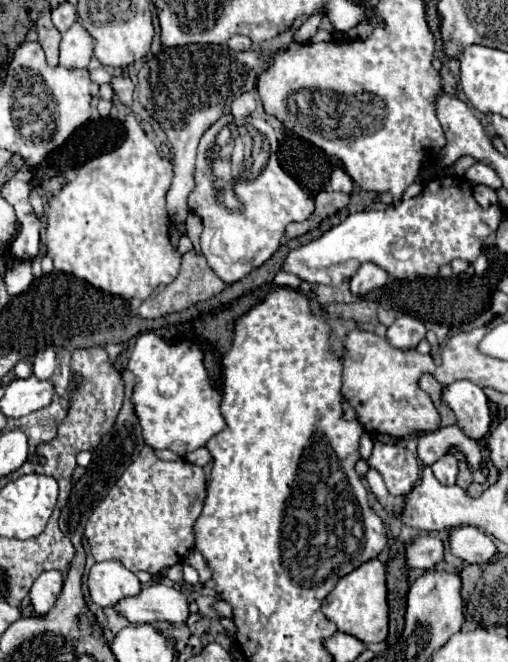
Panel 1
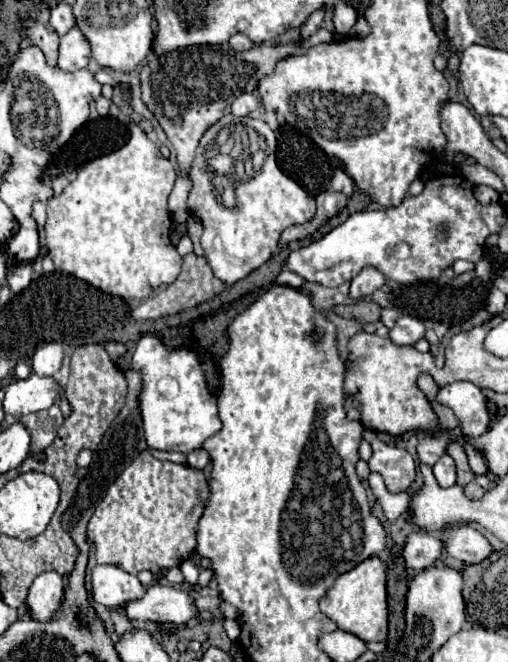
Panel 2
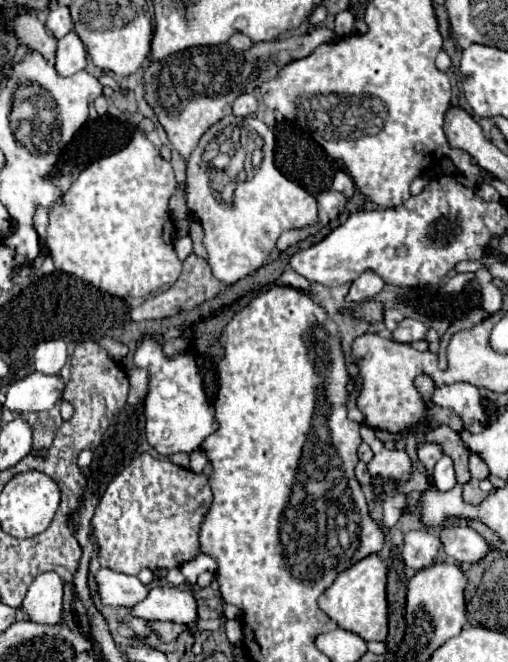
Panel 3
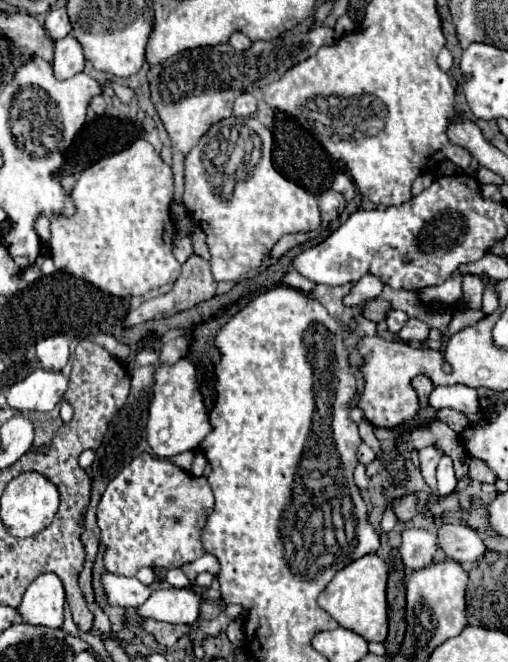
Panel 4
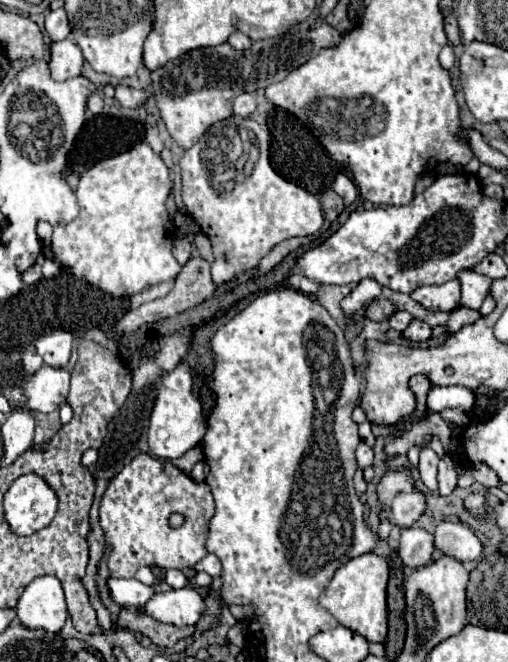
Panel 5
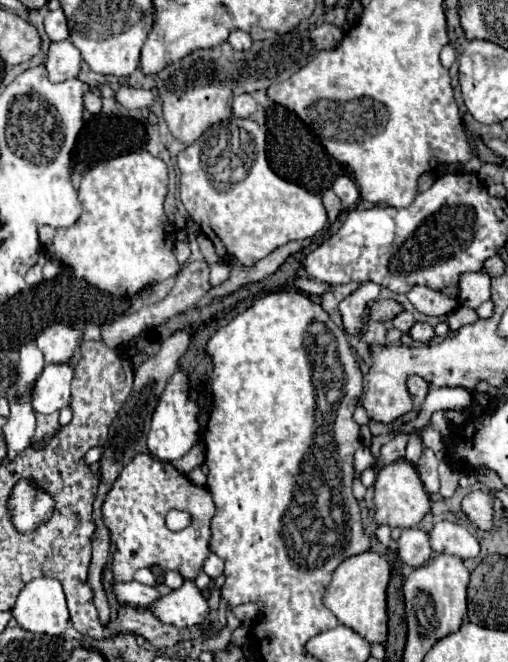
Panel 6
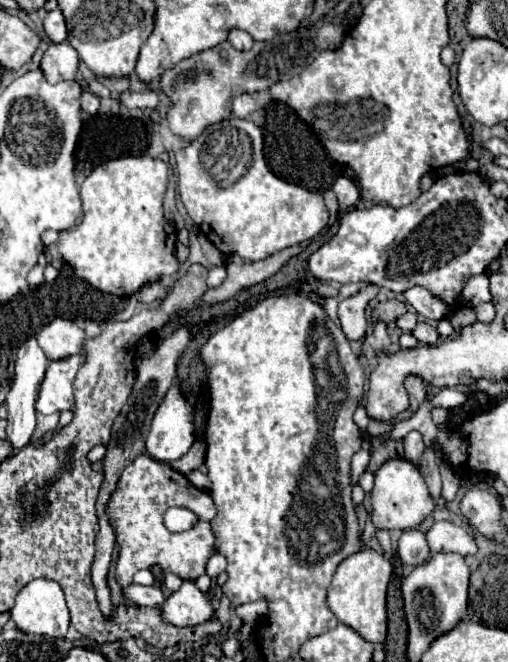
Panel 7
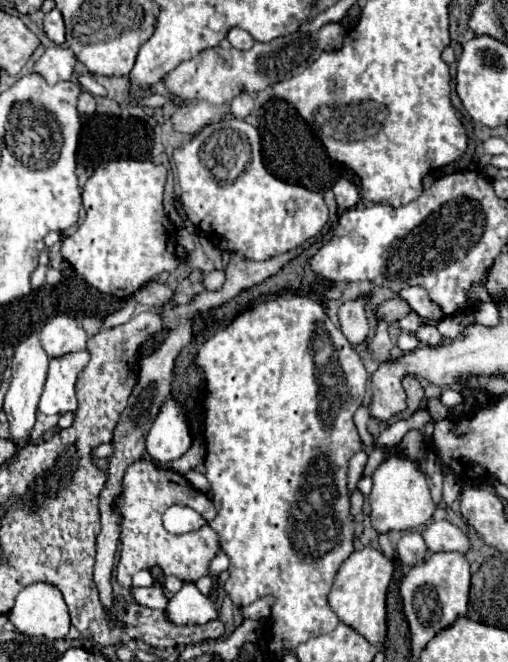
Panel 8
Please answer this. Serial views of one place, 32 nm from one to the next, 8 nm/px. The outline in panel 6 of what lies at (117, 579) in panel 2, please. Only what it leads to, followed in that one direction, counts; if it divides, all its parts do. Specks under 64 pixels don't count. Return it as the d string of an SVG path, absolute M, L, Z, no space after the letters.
M116 582L116 596L120 602L132 604L132 606L144 606L148 608L148 604L152 604L152 600L160 600L160 592L154 586L144 586L138 582Z

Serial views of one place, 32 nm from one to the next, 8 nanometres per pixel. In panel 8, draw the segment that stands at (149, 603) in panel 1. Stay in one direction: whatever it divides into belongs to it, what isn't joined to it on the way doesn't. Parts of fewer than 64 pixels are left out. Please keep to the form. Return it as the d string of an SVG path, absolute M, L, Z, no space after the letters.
M184 582L182 590L170 598L166 614L176 624L206 624L218 620L218 606L212 598L202 596L192 582Z

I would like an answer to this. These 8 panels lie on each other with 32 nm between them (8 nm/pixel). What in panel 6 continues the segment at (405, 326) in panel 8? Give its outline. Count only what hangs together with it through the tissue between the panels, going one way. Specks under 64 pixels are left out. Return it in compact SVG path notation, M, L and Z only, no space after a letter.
M402 312L402 314L398 314L398 316L392 320L392 324L394 324L398 330L402 330L402 332L408 332L414 322L416 322L416 318L414 318L410 312Z

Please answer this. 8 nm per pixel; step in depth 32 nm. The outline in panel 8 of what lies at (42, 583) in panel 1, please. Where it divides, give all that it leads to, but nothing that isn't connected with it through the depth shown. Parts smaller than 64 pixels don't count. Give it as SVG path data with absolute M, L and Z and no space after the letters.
M32 584L24 588L14 608L8 612L8 620L16 632L24 636L42 636L50 640L66 638L70 630L70 616L62 594L50 584Z

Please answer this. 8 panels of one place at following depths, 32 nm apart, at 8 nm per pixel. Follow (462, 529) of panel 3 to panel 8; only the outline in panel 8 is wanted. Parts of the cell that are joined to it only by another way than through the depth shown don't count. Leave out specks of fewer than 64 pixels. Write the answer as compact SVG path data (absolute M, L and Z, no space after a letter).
M442 520L432 522L424 532L424 542L430 552L466 552L468 550L468 536L454 524Z

